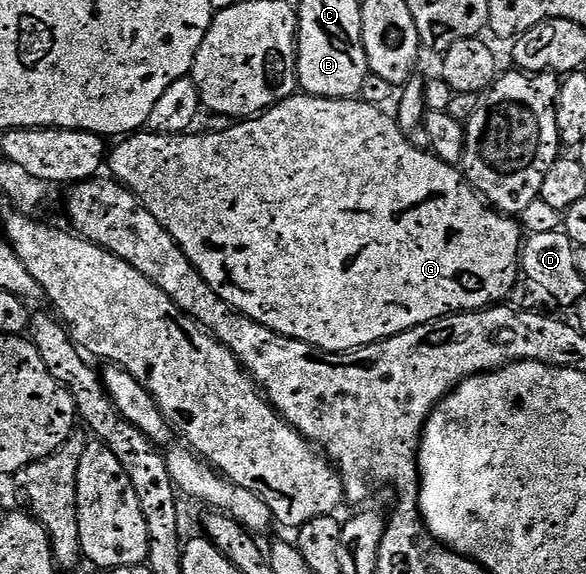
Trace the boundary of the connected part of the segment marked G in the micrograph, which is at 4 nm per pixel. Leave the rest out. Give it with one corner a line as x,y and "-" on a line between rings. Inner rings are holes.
296,93
290,95
288,99
281,100
277,105
273,105
261,115
232,122
230,125
227,125
231,127
225,128
224,131
211,131
208,135
195,135
196,133
188,133
186,135
132,134
120,142
123,143
120,147
112,146
110,148
109,171
111,167
112,172
110,171
110,174
138,197
145,205
145,209
149,209
149,213
153,213
153,217
157,217
157,221
161,221
161,225
175,238
177,245
185,253
185,257
189,257
189,261
201,273
201,277
209,285
209,289
213,289
213,293
217,293
217,297
221,297
221,301
228,303
233,310
241,312
245,317
249,317
261,325
265,325
271,331
277,332
278,335
284,335
290,339
307,343
309,346
317,347
321,351
334,351
336,353
340,351
355,351
359,347
367,347
370,343
388,339
397,333
405,333
417,325
425,325
429,321
440,319
456,311
481,311
484,307
502,304
506,300
503,298
514,289
515,278
520,278
521,275
521,252
525,242
525,231
522,231
515,224
516,220
512,216
494,210
491,204
486,202
483,196
479,194
478,190
467,182
462,170
458,166
441,161
430,150
420,149
411,145
405,139
404,134
401,133
399,123
396,120
391,120
385,112
386,110
383,107
374,107
373,105
364,103
358,97
353,99
326,99
325,97
317,97
316,95

